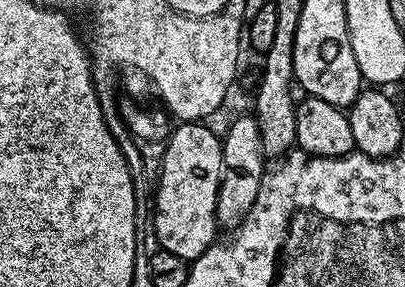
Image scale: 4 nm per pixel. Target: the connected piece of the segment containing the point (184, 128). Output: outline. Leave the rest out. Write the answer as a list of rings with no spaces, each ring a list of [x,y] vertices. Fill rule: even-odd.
[[[203,121],[180,122],[168,137],[166,152],[160,169],[160,180],[156,184],[154,209],[151,216],[151,233],[159,249],[174,253],[189,264],[203,256],[217,241],[218,223],[216,221],[216,201],[220,177],[224,171],[224,148],[219,133],[208,127]]]

